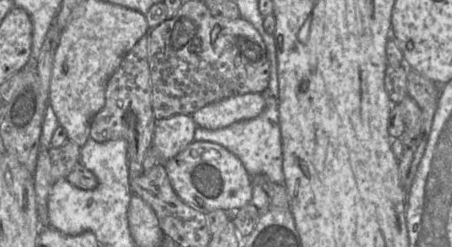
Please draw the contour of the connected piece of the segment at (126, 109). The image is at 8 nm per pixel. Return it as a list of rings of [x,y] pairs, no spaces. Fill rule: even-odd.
[[[148,34],[125,55],[106,84],[105,106],[92,119],[90,137],[102,143],[124,139],[128,143],[129,181],[143,172],[143,161],[153,144],[156,119],[152,109],[151,75],[148,61]]]

